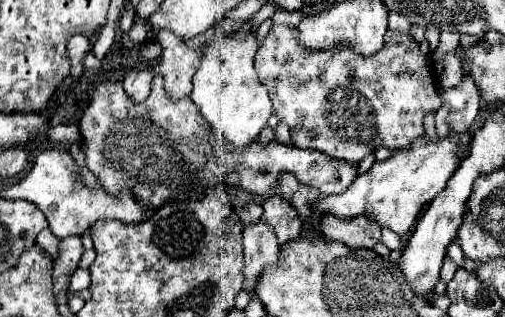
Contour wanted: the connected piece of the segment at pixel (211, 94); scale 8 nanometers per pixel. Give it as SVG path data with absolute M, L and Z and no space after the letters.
M254 32L232 34L220 42L210 44L202 56L200 68L194 74L194 88L190 94L206 122L238 148L254 142L272 116L268 90L260 84L254 70L254 56L258 46L260 44Z

